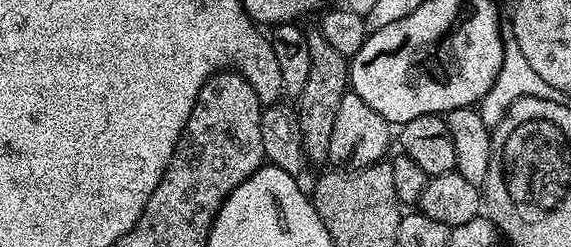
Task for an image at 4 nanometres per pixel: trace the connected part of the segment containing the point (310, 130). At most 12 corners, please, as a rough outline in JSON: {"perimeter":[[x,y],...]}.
{"perimeter":[[307,34],[312,65],[296,97],[301,154],[330,154],[348,59]]}

